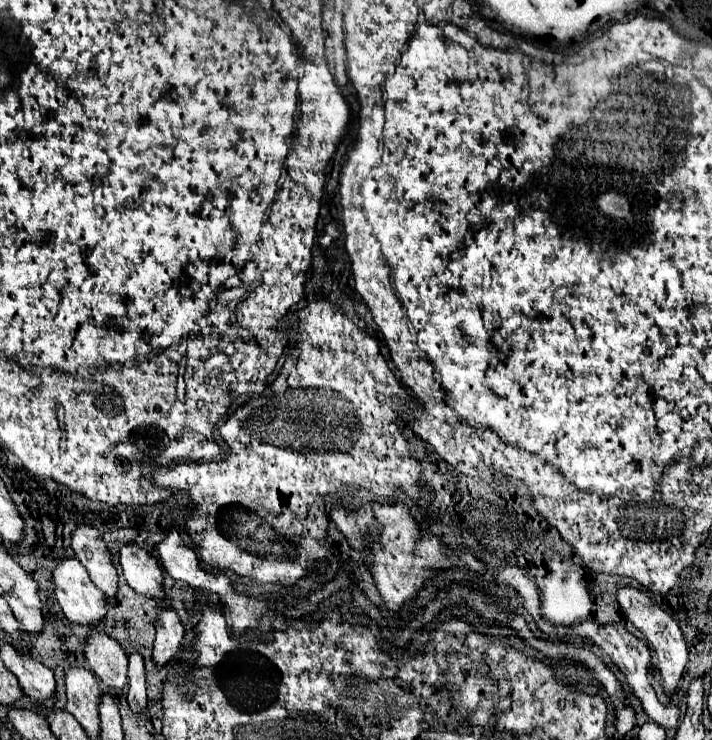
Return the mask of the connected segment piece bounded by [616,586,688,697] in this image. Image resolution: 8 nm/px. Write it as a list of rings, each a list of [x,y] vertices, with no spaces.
[[[625,586],[617,591],[616,596],[622,614],[633,623],[638,631],[644,633],[648,645],[654,647],[656,657],[658,657],[658,671],[662,675],[662,689],[668,697],[672,697],[672,693],[684,673],[684,667],[688,663],[688,647],[686,647],[686,641],[684,641],[684,635],[682,635],[678,623],[670,617],[670,614],[660,607],[656,607],[658,605],[650,603],[647,593],[640,591],[639,588]]]

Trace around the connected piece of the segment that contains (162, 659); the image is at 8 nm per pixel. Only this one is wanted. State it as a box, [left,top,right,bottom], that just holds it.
[152,609,184,667]

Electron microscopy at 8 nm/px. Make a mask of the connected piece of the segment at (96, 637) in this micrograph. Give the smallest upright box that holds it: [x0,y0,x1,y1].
[84,633,128,689]

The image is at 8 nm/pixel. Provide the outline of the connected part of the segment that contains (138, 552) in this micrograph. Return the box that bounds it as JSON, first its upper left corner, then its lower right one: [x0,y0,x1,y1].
[120,543,166,601]

